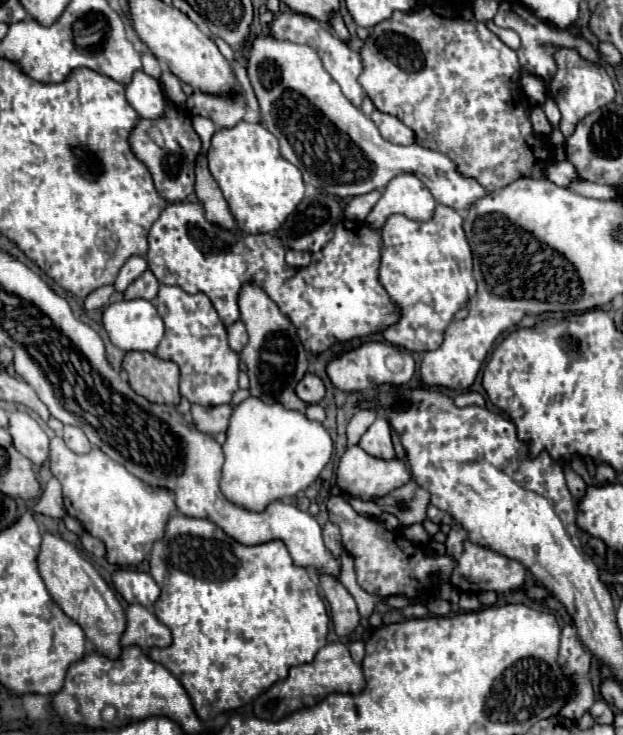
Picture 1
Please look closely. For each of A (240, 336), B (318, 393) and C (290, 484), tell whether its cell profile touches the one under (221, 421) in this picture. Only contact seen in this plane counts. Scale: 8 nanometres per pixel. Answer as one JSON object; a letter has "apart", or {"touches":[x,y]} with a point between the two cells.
{"A":"apart","B":"apart","C":{"touches":[229,421]}}

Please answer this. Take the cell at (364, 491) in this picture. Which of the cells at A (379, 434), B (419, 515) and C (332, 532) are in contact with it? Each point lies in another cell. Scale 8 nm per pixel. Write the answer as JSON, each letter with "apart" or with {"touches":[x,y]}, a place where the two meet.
{"A":{"touches":[373,455]},"B":{"touches":[393,490]},"C":"apart"}

